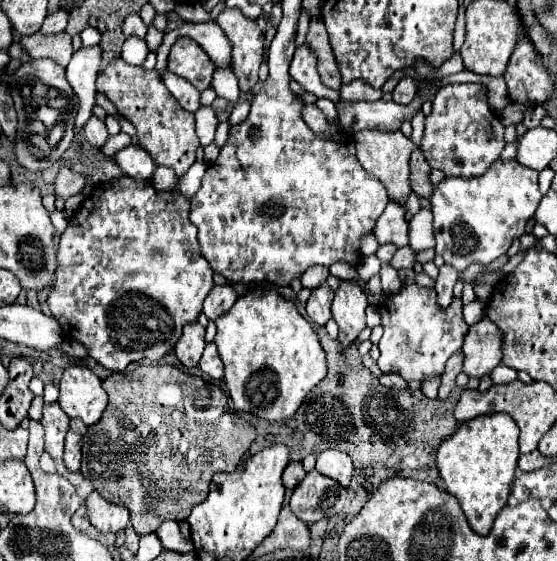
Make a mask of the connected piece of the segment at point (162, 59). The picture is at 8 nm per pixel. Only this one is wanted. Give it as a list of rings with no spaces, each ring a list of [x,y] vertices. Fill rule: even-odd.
[[[214,21],[208,23],[184,23],[180,29],[175,29],[165,34],[162,45],[158,47],[158,63],[156,71],[162,73],[166,69],[166,57],[172,45],[178,37],[192,37],[212,59],[216,69],[228,69],[232,65],[232,43],[226,39],[226,35],[216,27]]]

